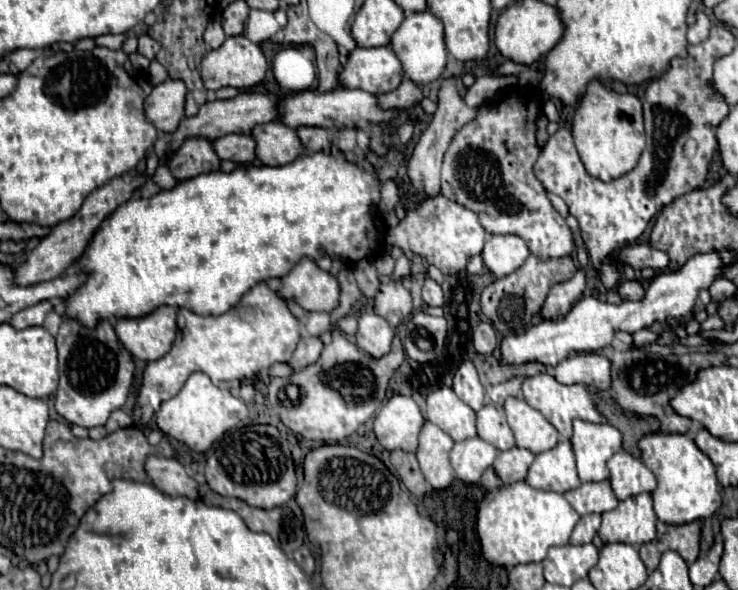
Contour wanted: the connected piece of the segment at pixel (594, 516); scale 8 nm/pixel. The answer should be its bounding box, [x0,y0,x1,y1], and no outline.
[570,513,600,545]

